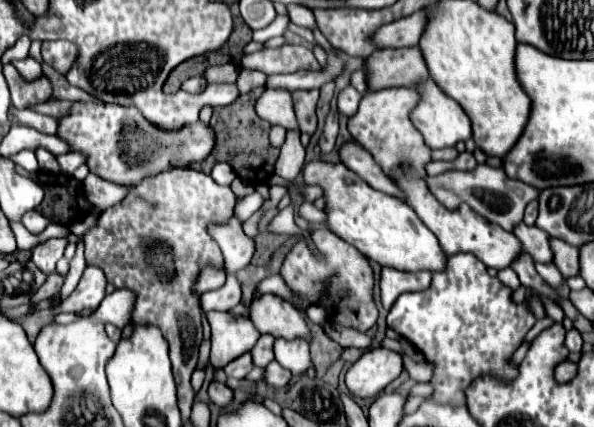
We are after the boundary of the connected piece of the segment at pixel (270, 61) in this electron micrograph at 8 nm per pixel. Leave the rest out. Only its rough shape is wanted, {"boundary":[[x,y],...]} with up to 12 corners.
{"boundary":[[304,45],[262,49],[240,59],[244,69],[266,75],[320,71]]}

